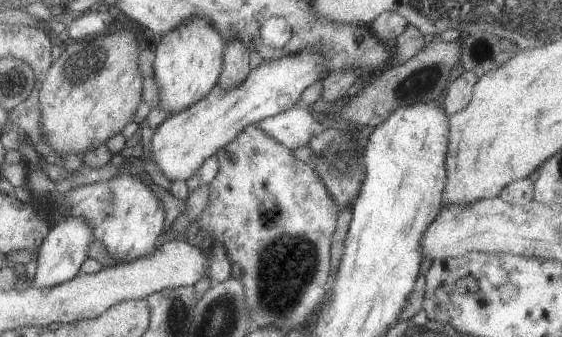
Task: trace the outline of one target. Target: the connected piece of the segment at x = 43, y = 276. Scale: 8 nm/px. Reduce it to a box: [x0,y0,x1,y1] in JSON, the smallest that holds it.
[32,216,94,287]

